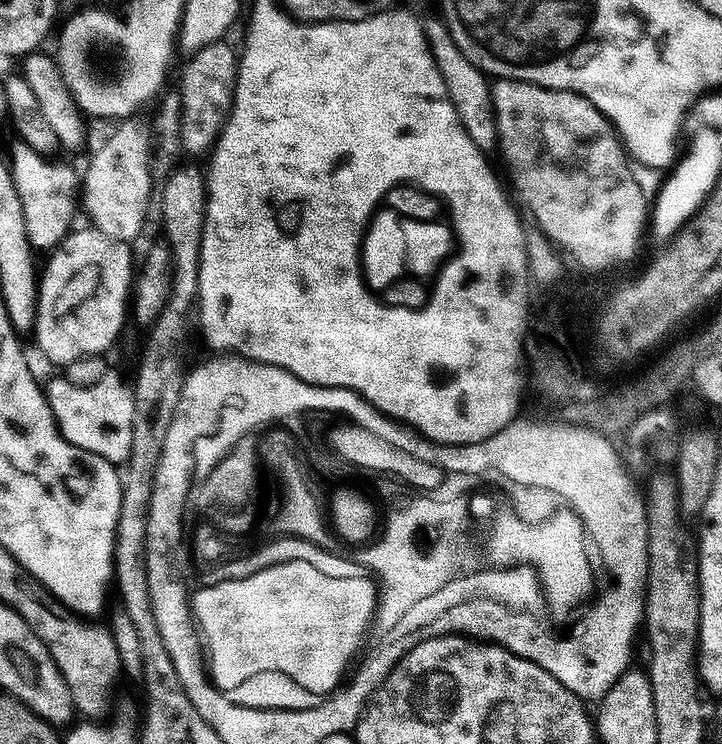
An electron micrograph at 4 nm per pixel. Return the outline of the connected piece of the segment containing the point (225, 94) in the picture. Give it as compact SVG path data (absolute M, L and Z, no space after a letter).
M227 42L210 44L193 53L180 76L178 91L181 94L181 144L185 153L200 156L211 153L232 110L232 96L236 92L238 52Z

